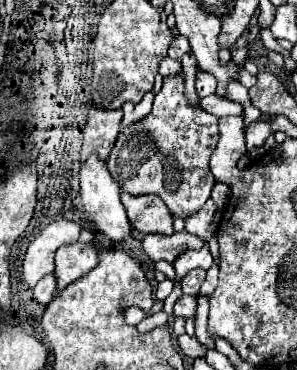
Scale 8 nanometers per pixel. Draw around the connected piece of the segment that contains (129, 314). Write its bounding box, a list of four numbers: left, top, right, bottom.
[123,307,148,326]

